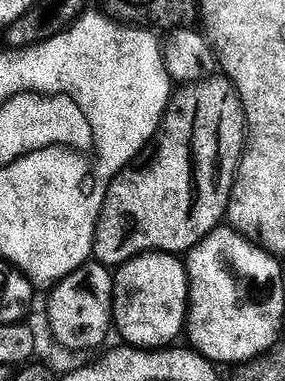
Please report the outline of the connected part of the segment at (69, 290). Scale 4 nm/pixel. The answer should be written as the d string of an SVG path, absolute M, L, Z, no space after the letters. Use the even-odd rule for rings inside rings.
M89 262L78 270L74 270L51 289L52 308L50 315L53 338L62 347L75 354L88 352L91 348L100 348L104 339L114 328L112 314L112 285L114 276L102 264Z

